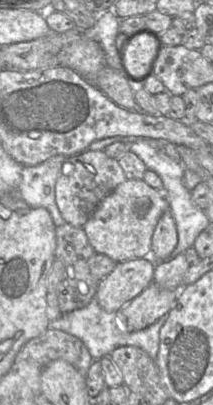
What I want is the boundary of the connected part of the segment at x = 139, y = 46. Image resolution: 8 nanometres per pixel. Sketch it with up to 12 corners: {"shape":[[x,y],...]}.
{"shape":[[146,33],[128,40],[121,52],[127,71],[144,75],[156,50]]}

